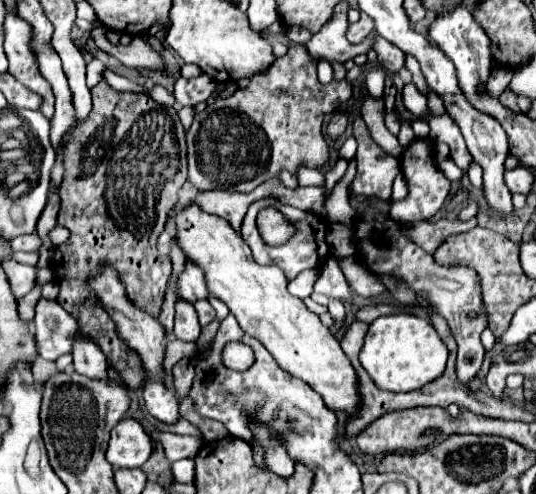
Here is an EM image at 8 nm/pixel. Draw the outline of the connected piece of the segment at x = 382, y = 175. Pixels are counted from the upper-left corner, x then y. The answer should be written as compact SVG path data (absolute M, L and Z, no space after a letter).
M361 116L353 118L353 136L359 142L355 160L357 176L351 184L353 196L377 196L383 200L391 198L391 184L399 174L399 160L387 156L369 136L369 130Z

